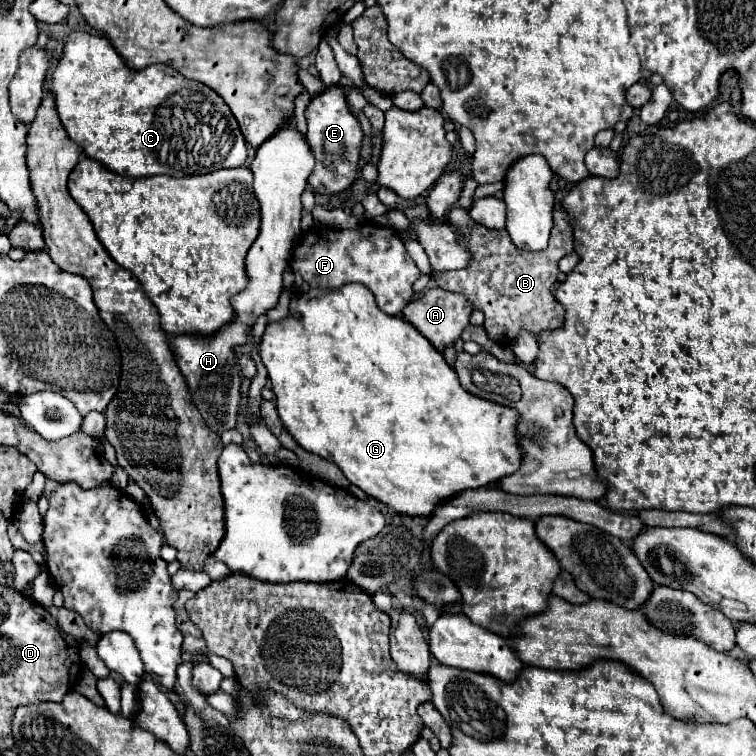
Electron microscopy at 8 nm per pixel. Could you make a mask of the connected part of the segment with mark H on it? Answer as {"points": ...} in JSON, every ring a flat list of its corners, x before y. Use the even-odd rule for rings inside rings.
{"points":[[288,123,272,139,260,145,250,169,254,173,254,193,256,199,260,201,262,225,258,239,254,241,254,245,246,255,248,285,242,293,234,295,230,301,234,307,234,319,208,337,176,335,168,339,170,349,174,353,174,361,186,379,190,401,200,411,206,427,218,435,236,427,240,399,242,399,240,369,238,363,234,361,236,349,246,343,256,319,264,315,268,309,274,309,278,305,278,297,282,293,282,273,290,261,292,249,300,235,300,211,302,211,300,195,306,189,312,167,314,159,312,153,308,151,308,143,296,131,294,123]]}

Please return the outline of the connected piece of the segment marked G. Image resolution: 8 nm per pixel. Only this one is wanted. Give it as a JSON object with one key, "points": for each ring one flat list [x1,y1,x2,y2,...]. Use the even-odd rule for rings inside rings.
{"points":[[356,283,344,285,342,291,340,289,334,289,334,291,310,289,308,293,294,297,290,303,290,315,286,319,270,323,266,327,258,351,260,351,262,363,268,369,268,377,272,381,278,415,280,415,284,427,288,429,288,433,296,439,296,443,302,449,306,449,308,453,320,455,320,457,336,463,340,467,340,471,344,473,344,477,352,485,362,489,368,497,382,501,384,505,394,509,398,515,430,517,434,513,436,505,444,503,446,499,452,499,452,497,464,493,466,489,480,489,480,487,494,485,500,479,504,479,506,475,512,475,514,471,518,471,522,465,524,453,522,453,520,441,518,441,520,413,512,407,506,407,506,405,500,405,500,403,494,403,488,399,480,399,480,397,468,393,466,389,462,389,454,369,446,363,442,353,436,351,428,343,428,339,424,339,424,335,420,335,420,331,416,331,416,327,412,327,406,319,384,315,376,307,374,295,364,285,356,285]]}

